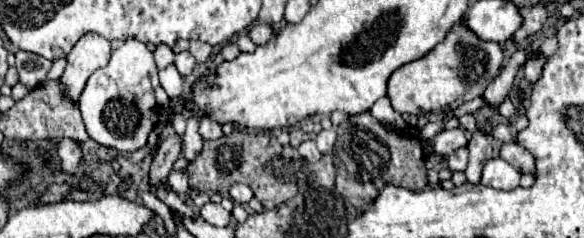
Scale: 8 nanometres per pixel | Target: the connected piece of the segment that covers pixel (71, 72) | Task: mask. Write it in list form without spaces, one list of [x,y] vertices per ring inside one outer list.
[[[94,32],[84,34],[76,42],[72,52],[68,54],[68,66],[60,76],[60,82],[64,84],[64,94],[72,104],[78,102],[90,74],[108,64],[110,52],[110,42]]]

